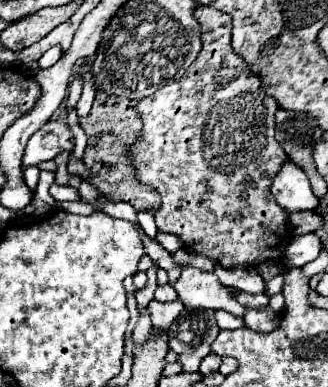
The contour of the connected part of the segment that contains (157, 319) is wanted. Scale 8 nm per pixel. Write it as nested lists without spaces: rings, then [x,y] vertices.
[[[156,299],[150,301],[148,309],[150,309],[150,317],[152,317],[152,325],[158,331],[166,331],[168,325],[174,322],[174,319],[184,310],[184,305],[178,301],[170,301],[170,303],[160,303]]]

